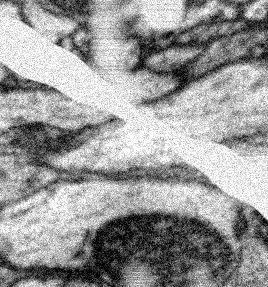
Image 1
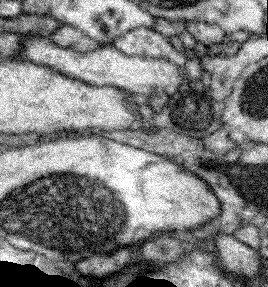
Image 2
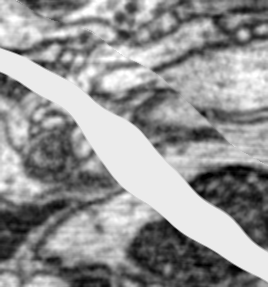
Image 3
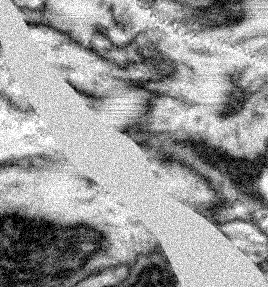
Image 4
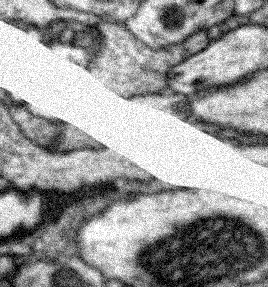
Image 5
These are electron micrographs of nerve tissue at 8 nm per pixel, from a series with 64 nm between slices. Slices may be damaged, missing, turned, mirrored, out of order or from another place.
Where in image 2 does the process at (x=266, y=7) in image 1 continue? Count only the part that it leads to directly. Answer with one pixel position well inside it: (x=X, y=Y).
(x=12, y=8)

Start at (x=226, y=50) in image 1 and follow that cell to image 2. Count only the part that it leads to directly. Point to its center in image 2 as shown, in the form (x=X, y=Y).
(x=5, y=44)

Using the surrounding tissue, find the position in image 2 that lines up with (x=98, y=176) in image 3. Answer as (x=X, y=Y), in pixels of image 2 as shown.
(x=138, y=128)

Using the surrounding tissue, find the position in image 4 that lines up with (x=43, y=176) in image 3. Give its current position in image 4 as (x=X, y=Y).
(x=231, y=117)

